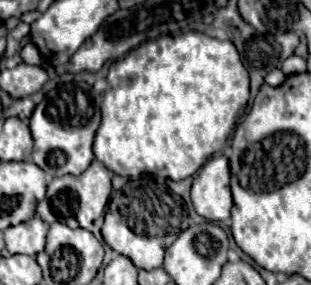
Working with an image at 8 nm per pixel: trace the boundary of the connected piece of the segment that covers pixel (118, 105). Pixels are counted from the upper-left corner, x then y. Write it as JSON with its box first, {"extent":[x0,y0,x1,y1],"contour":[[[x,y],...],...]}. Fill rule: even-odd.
{"extent":[94,31,248,181],"contour":[[[190,31],[190,33],[181,34],[166,34],[164,37],[159,37],[153,41],[146,41],[140,47],[132,49],[124,59],[116,61],[110,67],[108,73],[108,89],[104,93],[104,101],[102,101],[102,123],[98,127],[96,139],[94,139],[94,157],[104,163],[108,167],[108,171],[122,175],[122,177],[140,177],[140,175],[158,175],[164,179],[172,179],[172,181],[182,181],[186,177],[192,177],[206,161],[212,153],[216,153],[218,149],[222,149],[222,145],[226,143],[226,139],[232,135],[234,125],[240,117],[240,113],[244,111],[246,103],[248,103],[248,71],[244,69],[240,55],[236,51],[236,47],[230,41],[220,41],[208,35],[202,35],[198,31]]]}

